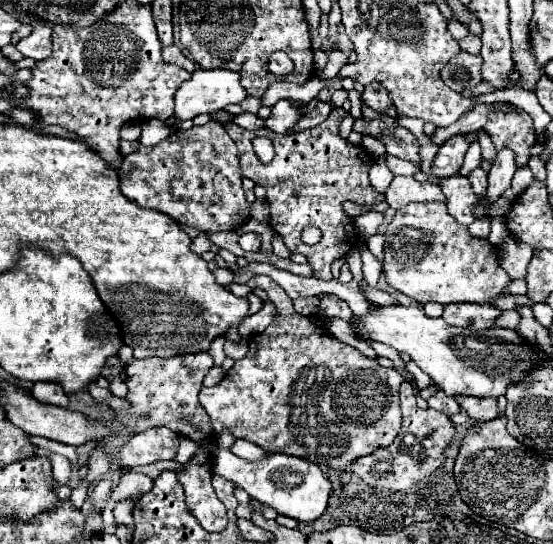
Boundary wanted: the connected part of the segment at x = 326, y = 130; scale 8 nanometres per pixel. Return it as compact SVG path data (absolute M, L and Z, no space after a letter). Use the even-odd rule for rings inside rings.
M334 108L322 124L296 134L276 134L268 128L248 132L236 124L226 126L226 132L240 152L242 176L248 176L268 190L266 198L272 212L270 226L282 236L290 252L300 252L308 258L308 264L312 266L312 272L318 280L332 280L330 264L336 258L346 256L358 244L354 222L342 210L342 202L352 200L356 204L378 204L384 200L382 194L370 188L368 175L372 158L364 150L348 150L350 142L338 136L338 126L342 118L344 110ZM256 136L266 136L272 140L274 160L270 164L262 164L258 160L252 148L252 140ZM306 226L316 226L322 230L322 240L318 244L306 246L300 240L300 234Z

